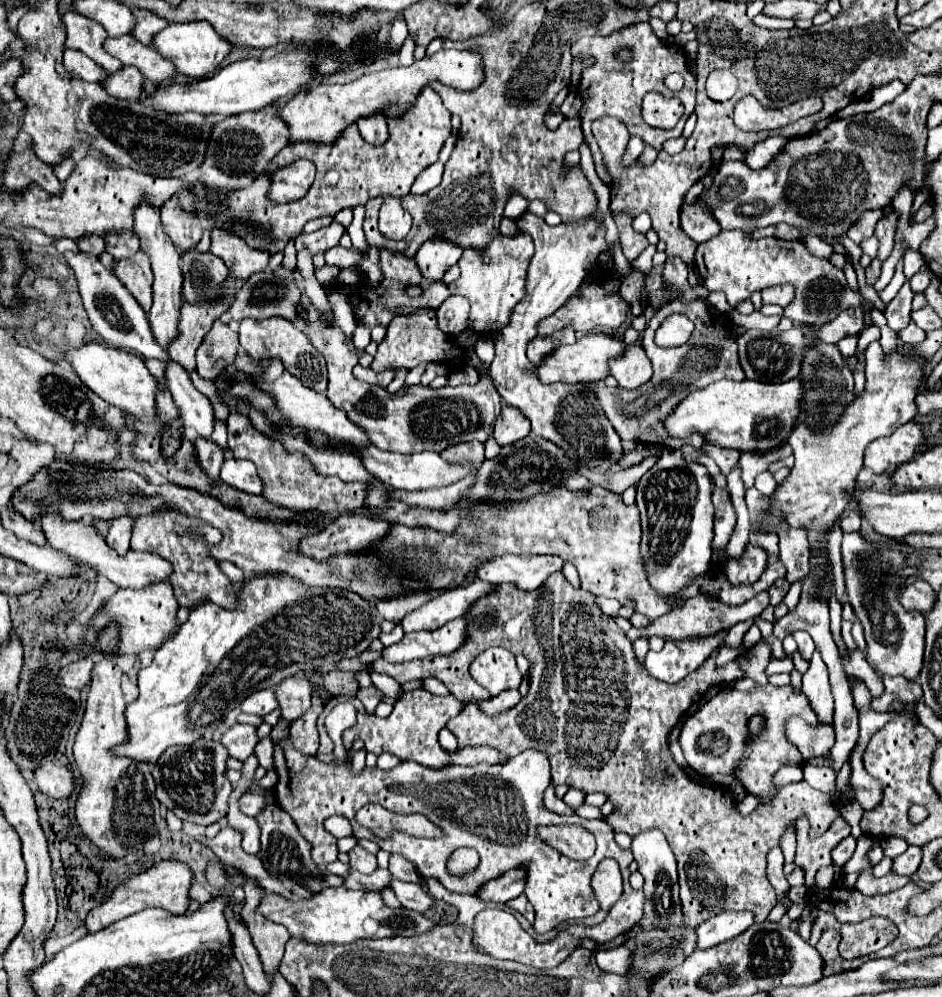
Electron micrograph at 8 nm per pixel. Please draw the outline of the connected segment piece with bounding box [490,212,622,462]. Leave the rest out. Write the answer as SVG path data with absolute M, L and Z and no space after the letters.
M526 212L518 222L518 228L522 232L528 232L536 244L536 252L534 252L534 258L530 262L530 268L528 268L528 294L526 298L514 308L514 314L510 318L510 324L500 330L496 334L496 356L490 364L490 376L492 376L492 382L498 390L498 394L502 396L502 400L510 406L516 406L520 408L532 422L532 432L536 432L538 436L542 438L548 438L552 440L554 444L558 444L564 452L568 452L570 458L574 460L582 460L586 462L588 458L596 458L596 454L614 454L616 458L622 456L622 440L620 436L616 434L614 426L608 422L598 398L596 398L596 392L592 390L592 386L588 384L554 384L554 386L530 386L530 360L526 355L526 348L528 340L532 340L537 336L537 325L540 320L552 315L558 308L564 305L564 303L576 292L576 288L584 282L586 278L586 272L588 268L592 268L598 260L598 254L602 250L608 250L610 244L606 242L606 226L604 222L600 222L596 216L590 216L586 220L572 220L572 222L562 222L558 226L548 226L544 222L544 218L532 214L532 212Z

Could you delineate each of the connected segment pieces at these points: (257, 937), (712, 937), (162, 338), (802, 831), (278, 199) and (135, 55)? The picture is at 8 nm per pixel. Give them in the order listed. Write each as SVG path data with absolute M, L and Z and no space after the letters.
M246 880L244 882L244 892L246 892L244 922L246 922L246 928L252 936L252 942L254 942L256 950L260 954L264 972L272 980L276 976L278 968L280 968L282 958L284 958L284 946L290 940L290 934L284 926L274 924L268 918L264 918L262 914L254 912L256 906L260 904L260 898L264 896L262 888L256 882Z
M720 912L696 928L696 948L704 950L730 938L736 938L752 924L754 920L748 912Z
M142 200L136 208L134 208L134 234L140 240L140 250L144 250L150 260L152 260L152 270L154 270L154 304L148 312L148 320L152 326L152 332L156 334L156 340L162 346L168 346L168 342L176 336L176 322L180 316L180 290L182 290L182 272L178 266L180 254L176 252L174 242L166 236L164 226L160 222L160 214L158 210L146 200Z
M800 816L796 822L796 856L794 856L794 864L802 866L806 872L806 886L810 886L812 892L816 892L816 872L818 868L824 866L832 866L832 850L834 846L850 836L850 824L838 816L832 826L816 840L808 840L810 824L806 816Z
M300 158L288 166L270 172L268 200L274 204L286 204L302 198L314 182L316 168L310 160Z
M120 36L120 38L106 38L104 50L118 58L124 66L136 66L140 74L152 82L168 80L176 74L172 62L160 58L152 46L144 46L132 36Z

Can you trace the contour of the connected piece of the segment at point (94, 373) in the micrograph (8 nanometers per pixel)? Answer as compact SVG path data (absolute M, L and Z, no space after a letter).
M84 344L76 350L70 350L66 354L66 360L72 364L76 374L82 378L82 382L96 392L102 400L108 404L120 408L122 412L134 416L134 418L156 418L156 394L158 394L158 380L146 370L144 360L136 354L130 354L126 350L118 350L104 344Z

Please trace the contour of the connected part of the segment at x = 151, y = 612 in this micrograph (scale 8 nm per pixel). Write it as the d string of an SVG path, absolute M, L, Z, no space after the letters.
M158 582L152 586L146 586L144 590L132 590L132 588L120 588L102 610L94 614L90 620L90 626L86 630L86 644L90 646L90 652L96 652L96 630L100 626L106 626L112 620L120 622L120 654L140 654L144 650L156 652L168 638L168 634L176 626L176 614L178 614L178 600L174 596L174 588L170 582Z

